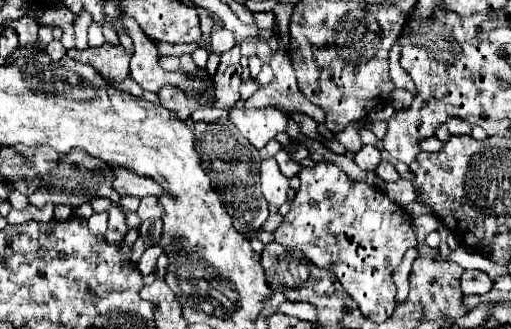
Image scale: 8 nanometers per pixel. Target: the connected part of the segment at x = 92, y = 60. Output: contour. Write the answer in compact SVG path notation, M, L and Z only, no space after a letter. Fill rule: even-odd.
M104 43L102 47L86 49L86 51L70 49L68 55L70 55L74 61L92 65L92 67L104 77L106 83L124 81L124 79L130 75L130 69L128 69L130 53L126 53L120 45L114 47L114 45Z

